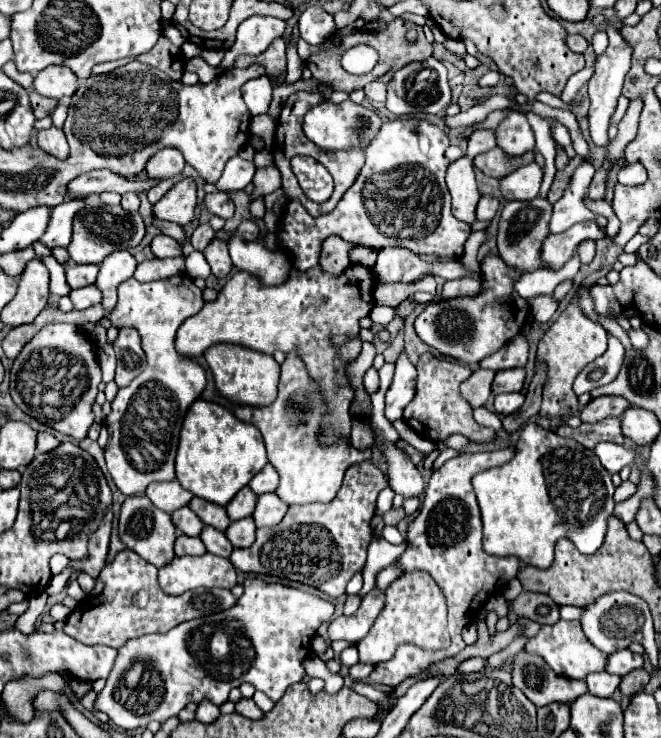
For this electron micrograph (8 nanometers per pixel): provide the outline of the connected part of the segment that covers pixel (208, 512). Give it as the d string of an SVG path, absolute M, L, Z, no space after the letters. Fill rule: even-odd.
M192 498L190 504L188 504L194 514L208 526L214 526L216 530L226 530L230 526L230 518L226 514L226 508L224 506L218 506L214 502L208 502L208 500L202 500L202 498Z

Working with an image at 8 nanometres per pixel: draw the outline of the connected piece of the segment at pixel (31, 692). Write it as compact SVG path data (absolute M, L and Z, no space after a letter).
M48 672L40 678L32 678L32 676L22 676L22 678L14 678L10 680L6 686L4 686L4 692L2 692L2 708L12 712L20 722L28 722L32 718L32 702L36 698L36 692L42 692L42 690L54 690L58 688L58 692L68 692L68 680L64 680L60 674L56 672Z

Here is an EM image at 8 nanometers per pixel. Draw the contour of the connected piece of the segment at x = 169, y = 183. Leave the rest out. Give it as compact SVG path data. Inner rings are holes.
M170 178L170 180L162 180L156 188L152 188L150 192L148 192L148 200L150 200L150 204L156 204L172 186L176 184L176 178Z

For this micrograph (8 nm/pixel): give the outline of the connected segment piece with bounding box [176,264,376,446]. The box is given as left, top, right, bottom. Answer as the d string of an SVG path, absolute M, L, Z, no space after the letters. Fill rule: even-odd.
M350 264L340 274L328 274L320 266L306 272L292 268L288 280L278 286L264 286L250 272L236 272L214 302L204 304L196 316L188 318L178 328L176 348L186 358L196 358L218 342L240 344L266 354L274 354L276 350L298 352L310 376L318 380L318 388L328 407L318 436L321 446L332 444L337 436L349 439L352 390L348 380L344 380L344 366L360 354L362 342L358 338L358 322L374 308L374 284L372 270L362 264ZM332 336L346 336L348 340L336 346L330 342Z

